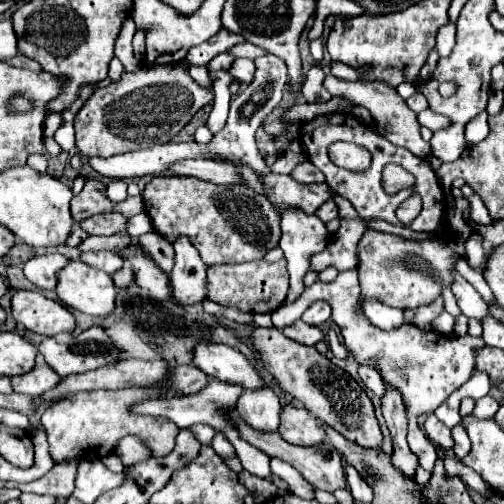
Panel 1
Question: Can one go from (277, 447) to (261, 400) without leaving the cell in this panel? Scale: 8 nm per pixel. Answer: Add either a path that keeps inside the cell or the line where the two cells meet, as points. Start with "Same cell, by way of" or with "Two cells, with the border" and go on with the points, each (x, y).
Two cells, with the border (235, 410), (238, 410), (240, 417), (250, 427), (252, 427), (254, 431), (261, 431), (261, 434), (275, 434), (275, 432), (278, 432)

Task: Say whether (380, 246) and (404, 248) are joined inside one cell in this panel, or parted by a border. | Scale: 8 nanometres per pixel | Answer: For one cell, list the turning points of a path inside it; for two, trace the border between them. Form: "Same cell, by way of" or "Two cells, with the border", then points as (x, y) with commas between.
Same cell, by way of (384, 251)

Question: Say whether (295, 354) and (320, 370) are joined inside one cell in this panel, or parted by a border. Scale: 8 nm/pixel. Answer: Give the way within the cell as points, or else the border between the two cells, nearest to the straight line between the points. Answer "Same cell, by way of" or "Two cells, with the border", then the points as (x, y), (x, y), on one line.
Same cell, by way of (309, 362)

